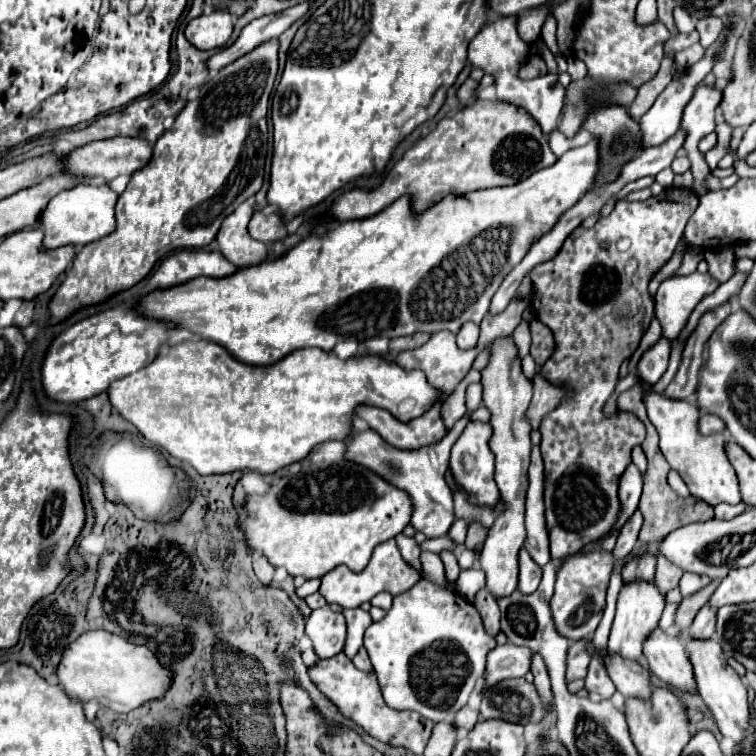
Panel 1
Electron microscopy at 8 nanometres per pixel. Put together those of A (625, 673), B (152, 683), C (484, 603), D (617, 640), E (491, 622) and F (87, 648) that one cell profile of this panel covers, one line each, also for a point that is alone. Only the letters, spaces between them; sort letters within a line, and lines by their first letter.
A
B F
C E
D

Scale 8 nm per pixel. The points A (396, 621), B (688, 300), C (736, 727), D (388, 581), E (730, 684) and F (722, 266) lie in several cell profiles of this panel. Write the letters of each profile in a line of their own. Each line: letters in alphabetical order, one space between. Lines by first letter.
A
B
C E
D
F

